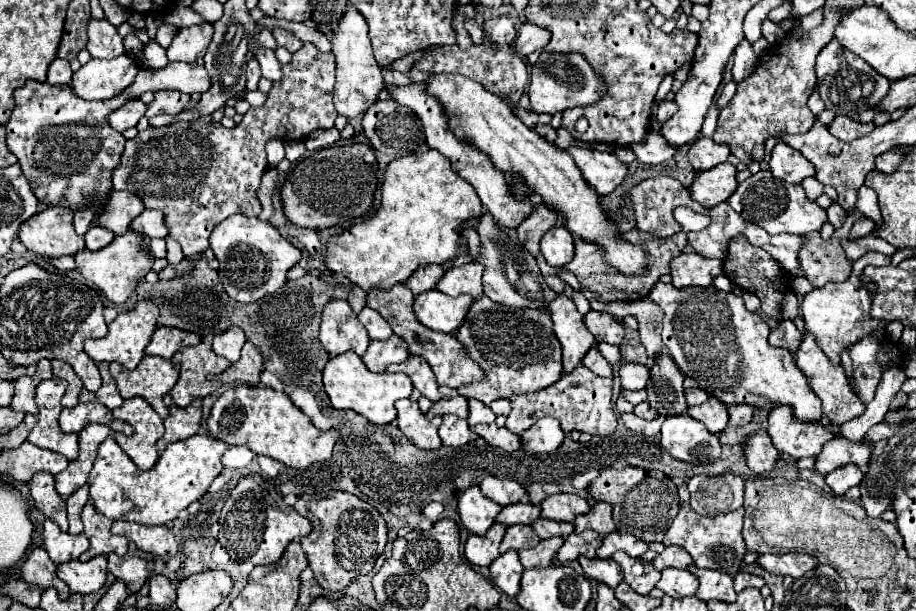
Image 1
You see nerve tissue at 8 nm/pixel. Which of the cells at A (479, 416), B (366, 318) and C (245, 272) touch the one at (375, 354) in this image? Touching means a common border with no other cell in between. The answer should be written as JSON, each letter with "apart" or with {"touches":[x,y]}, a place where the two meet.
{"A":"apart","B":{"touches":[381,340]},"C":"apart"}

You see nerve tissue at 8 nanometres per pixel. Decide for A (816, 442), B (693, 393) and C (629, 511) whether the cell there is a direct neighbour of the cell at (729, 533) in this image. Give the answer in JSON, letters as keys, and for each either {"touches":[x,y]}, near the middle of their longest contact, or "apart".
{"A":"apart","B":"apart","C":{"touches":[671,522]}}

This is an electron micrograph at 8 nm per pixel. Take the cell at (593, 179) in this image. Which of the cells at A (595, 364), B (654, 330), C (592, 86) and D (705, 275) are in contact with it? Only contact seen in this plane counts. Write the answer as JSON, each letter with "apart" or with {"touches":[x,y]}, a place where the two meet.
{"A":"apart","B":"apart","C":"apart","D":"apart"}

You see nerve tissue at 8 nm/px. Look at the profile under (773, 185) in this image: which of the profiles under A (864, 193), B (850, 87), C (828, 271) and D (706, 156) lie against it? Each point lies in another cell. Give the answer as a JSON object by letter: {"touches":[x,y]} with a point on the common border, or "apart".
{"A":"apart","B":"apart","C":{"touches":[810,232]},"D":"apart"}

